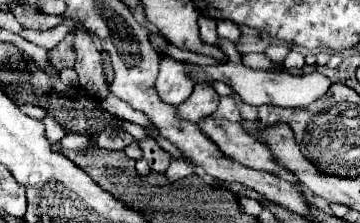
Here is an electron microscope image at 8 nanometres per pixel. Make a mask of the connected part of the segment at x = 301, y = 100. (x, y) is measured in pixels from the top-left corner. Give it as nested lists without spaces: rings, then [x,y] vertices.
[[[221,40],[221,48],[227,54],[229,62],[227,64],[215,64],[215,66],[197,66],[197,64],[185,64],[187,74],[191,74],[195,84],[203,84],[203,82],[223,82],[227,86],[233,88],[235,94],[239,94],[239,98],[245,104],[251,106],[263,106],[263,104],[273,104],[273,106],[283,106],[283,108],[301,108],[311,104],[313,100],[317,100],[319,96],[323,96],[329,86],[331,80],[327,76],[323,76],[321,72],[311,72],[311,74],[303,74],[303,76],[295,76],[289,72],[273,72],[273,70],[251,70],[247,66],[241,64],[241,56],[235,48],[233,42],[229,40]]]

